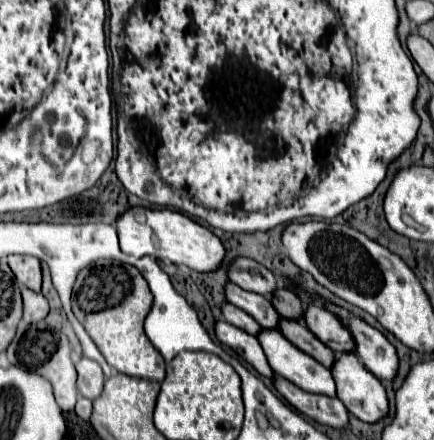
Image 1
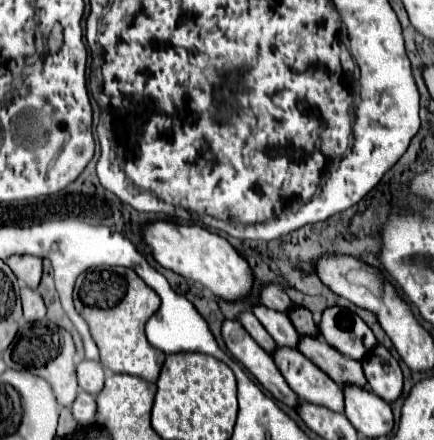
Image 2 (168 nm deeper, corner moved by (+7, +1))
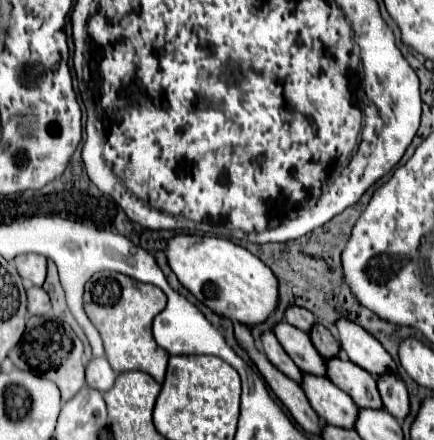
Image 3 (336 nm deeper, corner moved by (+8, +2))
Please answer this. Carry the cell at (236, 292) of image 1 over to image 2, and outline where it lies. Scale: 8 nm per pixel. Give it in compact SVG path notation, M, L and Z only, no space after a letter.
M255 304L253 314L263 324L263 328L273 336L277 346L291 346L291 348L297 346L299 334L297 330L293 330L293 324L287 318L287 314L277 314L277 310L269 310L263 304Z

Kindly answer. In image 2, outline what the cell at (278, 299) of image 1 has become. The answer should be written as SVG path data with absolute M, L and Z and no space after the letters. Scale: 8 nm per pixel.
M295 306L289 314L289 320L293 322L293 326L297 328L299 334L317 334L317 324L311 318L311 312L303 306Z

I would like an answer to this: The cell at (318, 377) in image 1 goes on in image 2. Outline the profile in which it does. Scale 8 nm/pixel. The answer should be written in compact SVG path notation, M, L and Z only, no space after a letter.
M277 346L271 356L275 366L287 380L289 388L297 392L301 400L343 412L341 386L337 386L321 368L313 366L313 362L309 362L299 350L289 350L289 346Z

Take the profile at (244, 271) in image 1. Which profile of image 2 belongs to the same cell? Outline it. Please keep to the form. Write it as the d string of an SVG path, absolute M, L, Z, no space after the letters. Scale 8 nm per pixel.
M261 286L259 298L265 306L279 310L279 312L287 312L289 308L293 308L293 302L289 300L289 296L279 286Z

